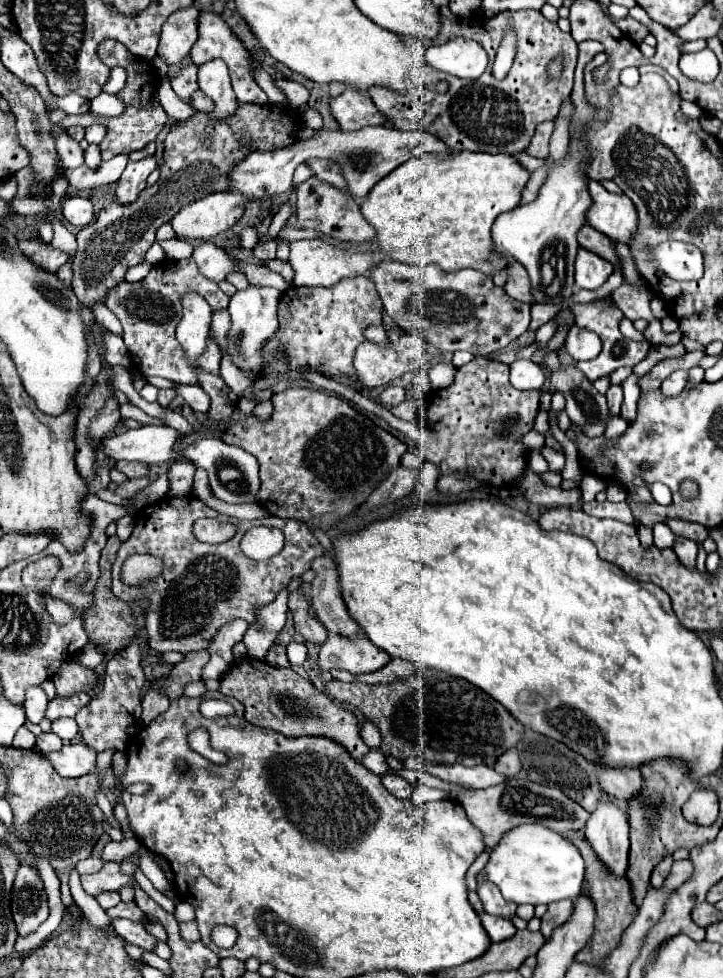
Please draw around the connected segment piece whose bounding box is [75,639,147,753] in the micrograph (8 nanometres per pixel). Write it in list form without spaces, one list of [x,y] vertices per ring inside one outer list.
[[[137,639],[123,651],[119,651],[113,659],[107,663],[107,673],[103,681],[103,689],[97,693],[97,697],[85,705],[77,715],[75,721],[79,725],[79,731],[83,735],[83,741],[93,747],[97,753],[105,749],[119,749],[125,751],[127,743],[127,725],[133,725],[141,717],[141,691],[145,687],[145,675],[139,665],[141,661],[141,649],[147,643],[143,639]]]

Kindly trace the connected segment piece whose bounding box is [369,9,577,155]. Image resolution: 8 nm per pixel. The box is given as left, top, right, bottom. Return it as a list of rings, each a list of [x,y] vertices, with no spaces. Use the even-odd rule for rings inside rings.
[[[533,9],[503,11],[491,19],[445,19],[445,33],[463,35],[465,39],[473,39],[483,45],[489,55],[489,67],[477,81],[463,81],[423,65],[419,75],[413,77],[411,93],[397,95],[389,93],[389,89],[373,87],[369,97],[377,109],[385,111],[389,119],[393,119],[395,127],[431,131],[431,135],[445,141],[445,145],[453,151],[467,149],[485,153],[523,153],[535,133],[535,127],[543,121],[553,121],[561,103],[573,89],[577,43],[573,41],[571,33],[563,33],[557,23],[547,21],[541,11]],[[507,29],[511,29],[517,37],[517,53],[511,71],[499,81],[491,73],[491,63]],[[559,57],[565,61],[563,71],[557,79],[551,79],[547,71],[549,63]]]

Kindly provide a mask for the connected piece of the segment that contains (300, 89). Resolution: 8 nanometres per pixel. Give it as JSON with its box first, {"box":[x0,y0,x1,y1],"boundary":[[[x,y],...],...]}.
{"box":[277,79,309,107],"boundary":[[[281,79],[277,81],[277,87],[287,95],[291,107],[301,107],[309,101],[309,89],[303,87],[301,83],[297,81],[291,81],[291,79]]]}

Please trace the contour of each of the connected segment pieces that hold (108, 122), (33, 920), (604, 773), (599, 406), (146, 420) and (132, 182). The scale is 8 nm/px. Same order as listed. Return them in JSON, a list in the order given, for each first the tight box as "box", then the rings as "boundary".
[{"box":[61,39,169,159],"boundary":[[[103,39],[101,45],[97,47],[97,55],[107,67],[123,67],[127,71],[129,77],[125,81],[125,87],[117,93],[119,99],[125,103],[125,111],[119,117],[111,117],[111,119],[103,119],[103,117],[97,117],[93,113],[83,113],[83,115],[73,115],[73,117],[67,115],[61,121],[61,125],[65,125],[65,127],[73,127],[73,125],[89,127],[89,125],[95,125],[95,123],[103,125],[107,129],[107,135],[99,145],[103,159],[111,159],[111,157],[121,155],[121,153],[129,155],[131,151],[141,151],[147,143],[155,141],[155,137],[161,133],[161,129],[169,123],[169,117],[167,117],[165,109],[161,107],[159,97],[157,97],[161,77],[159,77],[157,69],[153,67],[153,63],[149,59],[135,57],[123,43],[119,43],[115,39]]]},{"box":[11,863,49,935],"boundary":[[[21,863],[17,877],[13,881],[11,911],[19,935],[27,935],[35,931],[49,915],[43,879],[39,871],[35,871],[25,863]]]},{"box":[595,767,643,803],"boundary":[[[595,767],[601,787],[617,801],[629,803],[643,789],[643,775],[639,769],[605,769]]]},{"box":[551,355,609,437],"boundary":[[[559,355],[559,359],[563,369],[551,375],[551,383],[565,395],[565,411],[571,423],[587,437],[601,437],[609,419],[605,395],[599,395],[593,383],[573,367],[573,359],[567,355]]]},{"box":[120,403,166,425],"boundary":[[[131,403],[121,404],[120,413],[122,418],[134,419],[143,425],[166,425],[164,421],[147,415],[141,409]]]},{"box":[117,157,157,205],"boundary":[[[149,157],[145,161],[137,161],[137,163],[129,163],[117,183],[117,203],[129,205],[129,203],[137,201],[139,193],[145,189],[145,181],[147,181],[149,173],[155,167],[157,167],[155,157]]]}]

